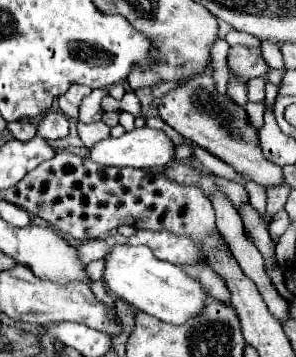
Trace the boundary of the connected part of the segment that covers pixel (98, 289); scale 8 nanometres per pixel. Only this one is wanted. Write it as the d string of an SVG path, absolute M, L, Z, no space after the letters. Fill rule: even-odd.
M99 280L99 282L95 282L93 286L91 286L91 290L93 290L93 294L95 294L95 298L99 300L99 302L103 302L103 304L107 304L109 308L111 308L111 312L115 312L115 300L109 296L109 292L107 292L107 288L105 288L105 284L103 284L103 280Z

